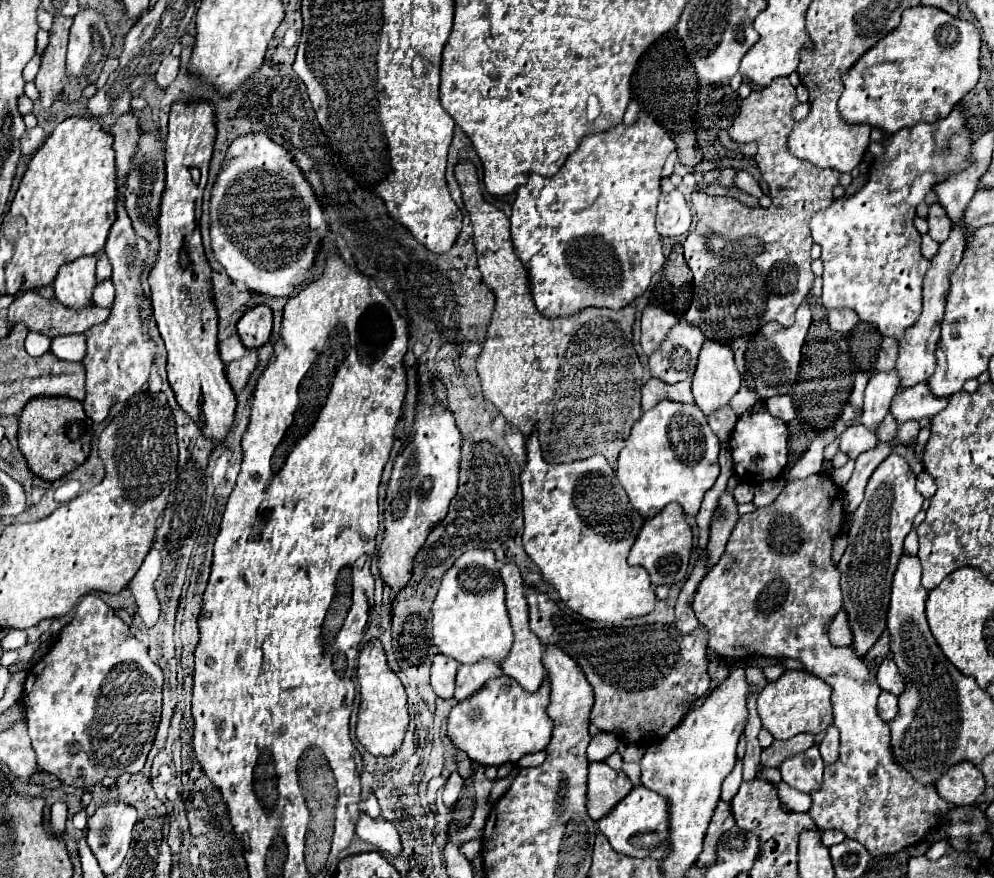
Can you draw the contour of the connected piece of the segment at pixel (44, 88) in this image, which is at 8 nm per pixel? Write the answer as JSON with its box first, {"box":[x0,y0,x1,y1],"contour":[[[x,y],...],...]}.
{"box":[34,16,72,108],"contour":[[[54,16],[54,24],[50,28],[50,44],[42,52],[42,66],[38,76],[34,78],[34,84],[40,92],[40,104],[42,108],[50,108],[54,104],[56,94],[66,84],[66,44],[68,44],[68,32],[72,26],[72,18]]]}

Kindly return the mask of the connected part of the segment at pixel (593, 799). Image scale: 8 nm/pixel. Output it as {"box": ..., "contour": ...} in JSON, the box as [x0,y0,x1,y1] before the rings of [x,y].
{"box":[588,762,632,820],"contour":[[[606,762],[588,766],[588,814],[592,820],[602,820],[612,808],[628,796],[632,782],[622,770],[610,768]]]}

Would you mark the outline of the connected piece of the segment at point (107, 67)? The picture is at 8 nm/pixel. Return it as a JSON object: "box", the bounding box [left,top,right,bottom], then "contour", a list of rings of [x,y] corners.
{"box":[96,58,118,90],"contour":[[[110,58],[110,60],[106,60],[106,64],[104,64],[104,68],[102,68],[102,74],[100,74],[100,78],[98,78],[98,82],[96,82],[96,86],[98,86],[98,90],[106,84],[106,80],[108,80],[108,76],[112,74],[112,70],[116,70],[118,68],[118,60],[116,58]]]}

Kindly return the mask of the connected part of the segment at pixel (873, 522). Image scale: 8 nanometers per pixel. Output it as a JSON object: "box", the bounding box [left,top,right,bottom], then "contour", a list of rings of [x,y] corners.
{"box":[838,454,924,658],"contour":[[[890,454],[874,470],[866,486],[866,496],[854,512],[854,520],[848,530],[848,546],[838,564],[838,570],[842,572],[842,608],[848,614],[848,622],[854,636],[852,648],[862,658],[886,630],[892,572],[896,572],[896,564],[904,552],[904,538],[914,528],[914,518],[924,502],[922,494],[916,490],[916,476],[912,472],[918,476],[922,472],[922,462],[914,458],[908,468],[906,460],[898,454]]]}

